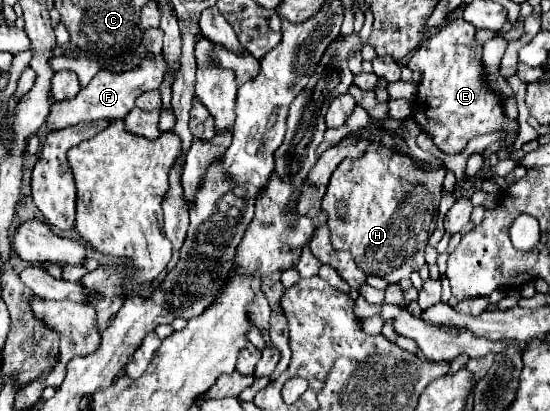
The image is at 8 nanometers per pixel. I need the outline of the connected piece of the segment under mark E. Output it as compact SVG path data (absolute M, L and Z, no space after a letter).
M450 19L436 35L426 37L420 47L410 55L408 67L412 71L418 71L420 83L418 93L412 101L412 119L420 125L424 133L428 133L434 141L434 145L444 153L460 153L466 143L482 133L490 131L502 131L504 129L504 107L502 97L490 87L490 83L484 79L486 67L482 63L482 45L476 41L476 27L470 23L464 23L464 19Z

